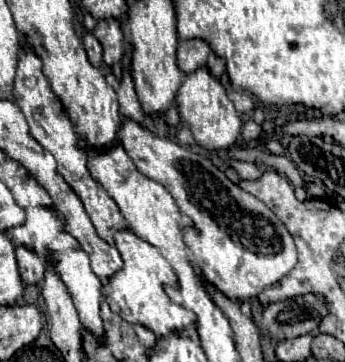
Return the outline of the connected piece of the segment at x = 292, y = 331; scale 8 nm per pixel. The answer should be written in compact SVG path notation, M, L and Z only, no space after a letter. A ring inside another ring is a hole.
M306 293L294 299L270 303L264 309L262 325L276 341L294 339L318 329L320 321L328 315L328 303L324 295Z

